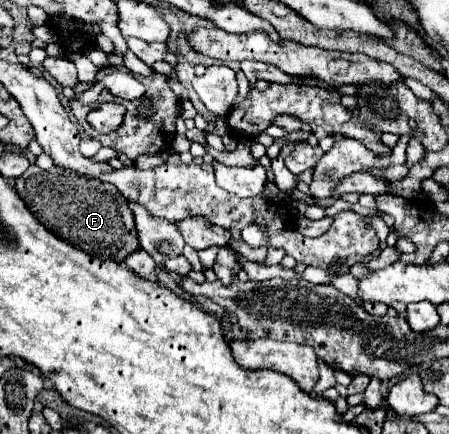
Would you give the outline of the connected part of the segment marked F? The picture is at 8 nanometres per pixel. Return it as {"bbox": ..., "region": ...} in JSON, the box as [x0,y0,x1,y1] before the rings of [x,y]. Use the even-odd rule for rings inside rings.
{"bbox":[16,165,140,263],"region":[[[30,165],[18,179],[16,191],[34,213],[34,217],[48,227],[56,237],[70,243],[72,247],[100,259],[112,259],[122,263],[130,253],[140,249],[136,239],[136,225],[126,197],[110,183],[96,181],[76,171],[56,167],[56,171],[42,171]],[[56,193],[56,199],[44,199]]]}

